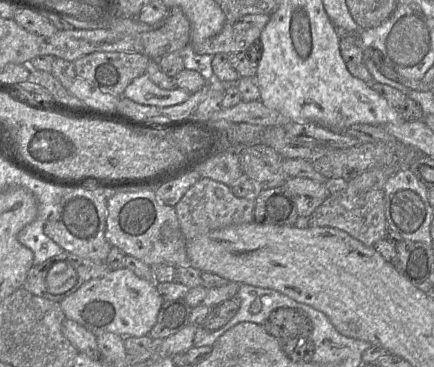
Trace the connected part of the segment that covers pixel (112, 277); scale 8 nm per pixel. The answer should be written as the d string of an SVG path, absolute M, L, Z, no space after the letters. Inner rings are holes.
M123 267L85 282L59 304L66 319L77 322L95 336L110 332L121 337L142 337L149 335L164 303L156 284L155 281L139 278Z

